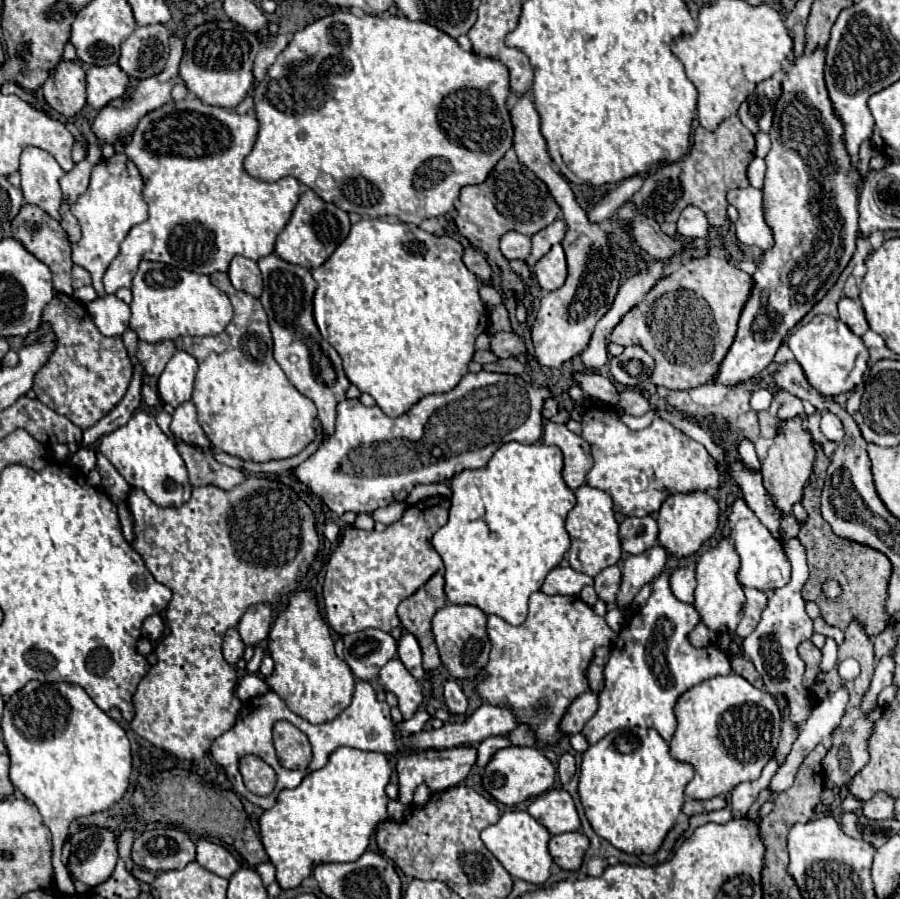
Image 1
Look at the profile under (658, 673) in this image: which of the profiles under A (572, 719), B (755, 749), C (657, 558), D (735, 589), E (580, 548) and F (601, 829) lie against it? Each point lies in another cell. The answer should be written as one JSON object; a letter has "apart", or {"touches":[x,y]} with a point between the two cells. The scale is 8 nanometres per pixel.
{"A":{"touches":[593,713]},"B":{"touches":[684,692]},"C":{"touches":[657,575]},"D":{"touches":[696,611]},"E":"apart","F":{"touches":[632,727]}}

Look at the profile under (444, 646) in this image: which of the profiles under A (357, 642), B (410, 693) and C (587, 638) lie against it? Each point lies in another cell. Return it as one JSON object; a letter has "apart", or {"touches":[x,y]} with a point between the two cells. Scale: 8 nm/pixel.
{"A":"apart","B":"apart","C":{"touches":[490,648]}}

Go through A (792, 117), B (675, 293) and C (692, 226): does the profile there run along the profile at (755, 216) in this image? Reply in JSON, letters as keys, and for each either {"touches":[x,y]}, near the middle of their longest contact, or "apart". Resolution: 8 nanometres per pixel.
{"A":{"touches":[765,222]},"B":"apart","C":"apart"}

